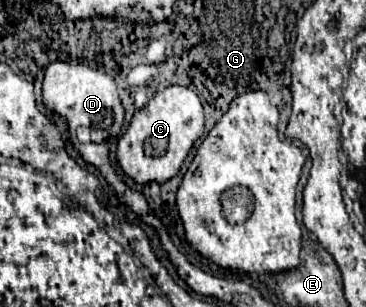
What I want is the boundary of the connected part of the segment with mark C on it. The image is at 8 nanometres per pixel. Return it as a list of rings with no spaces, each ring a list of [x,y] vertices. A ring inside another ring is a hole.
[[[172,85],[156,93],[146,107],[134,113],[128,131],[116,147],[118,165],[136,183],[166,183],[178,175],[188,151],[203,133],[204,111],[200,97],[188,87]]]

